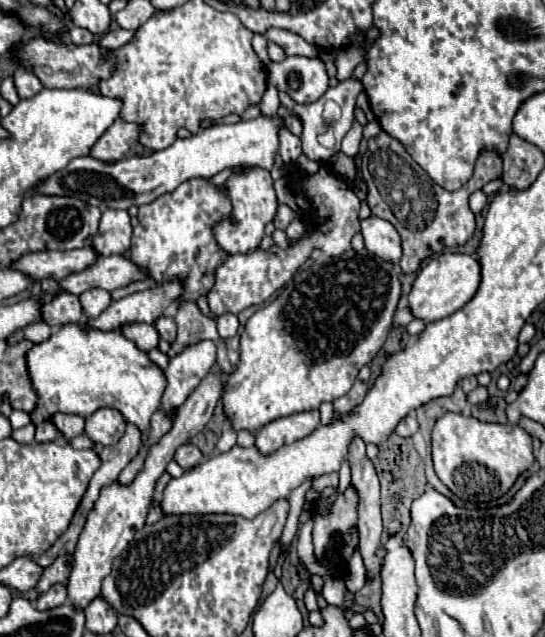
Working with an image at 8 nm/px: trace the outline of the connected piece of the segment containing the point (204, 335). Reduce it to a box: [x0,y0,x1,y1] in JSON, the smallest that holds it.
[168,303,218,357]

